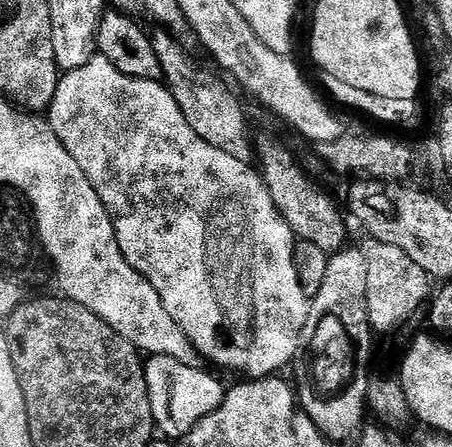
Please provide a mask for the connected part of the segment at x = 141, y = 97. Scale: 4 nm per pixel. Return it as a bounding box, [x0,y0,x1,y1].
[49,54,312,378]

